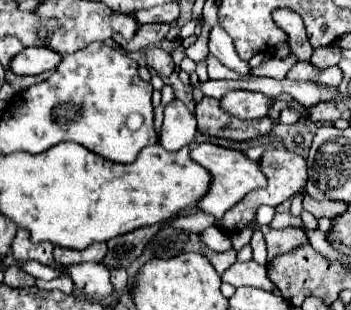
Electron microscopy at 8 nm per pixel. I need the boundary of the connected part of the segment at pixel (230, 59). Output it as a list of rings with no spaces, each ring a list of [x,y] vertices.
[[[218,25],[210,33],[210,53],[216,59],[220,59],[226,67],[230,67],[234,73],[238,73],[242,79],[254,79],[256,77],[256,75],[252,75],[252,67],[238,57],[232,39]]]

